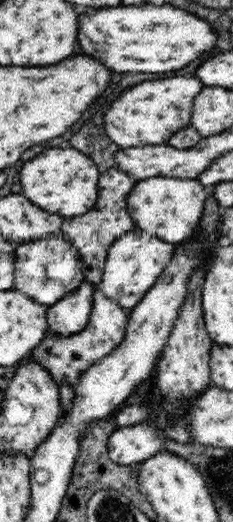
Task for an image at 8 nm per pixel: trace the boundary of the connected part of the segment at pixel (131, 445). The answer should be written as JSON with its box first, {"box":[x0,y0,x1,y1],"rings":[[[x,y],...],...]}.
{"box":[107,422,166,467],"rings":[[[148,422],[116,428],[107,442],[110,460],[119,465],[138,467],[151,455],[166,450],[156,431],[157,428]]]}

